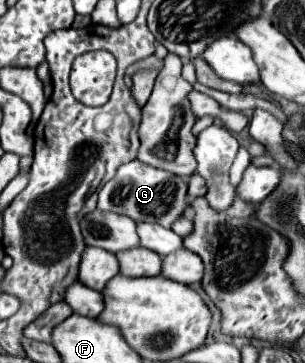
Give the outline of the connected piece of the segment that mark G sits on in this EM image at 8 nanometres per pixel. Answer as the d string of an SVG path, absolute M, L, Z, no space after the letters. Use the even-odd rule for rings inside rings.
M138 160L120 166L116 176L108 180L98 194L98 210L124 214L136 222L154 222L164 228L170 228L172 222L184 212L184 208L186 208L186 182L176 174L152 168ZM118 184L120 184L120 198L118 198Z

